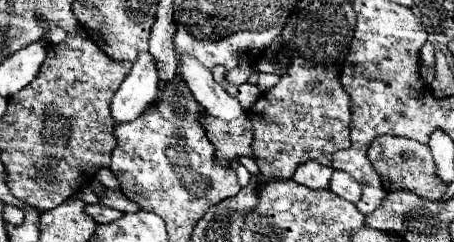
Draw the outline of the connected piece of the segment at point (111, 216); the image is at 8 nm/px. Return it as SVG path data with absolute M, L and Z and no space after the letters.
M96 203L96 205L86 205L84 213L86 213L86 215L90 215L90 217L92 217L96 223L100 223L100 225L110 223L110 221L116 221L116 217L122 217L122 213L120 213L120 211L110 209L110 207L102 205L102 203Z

